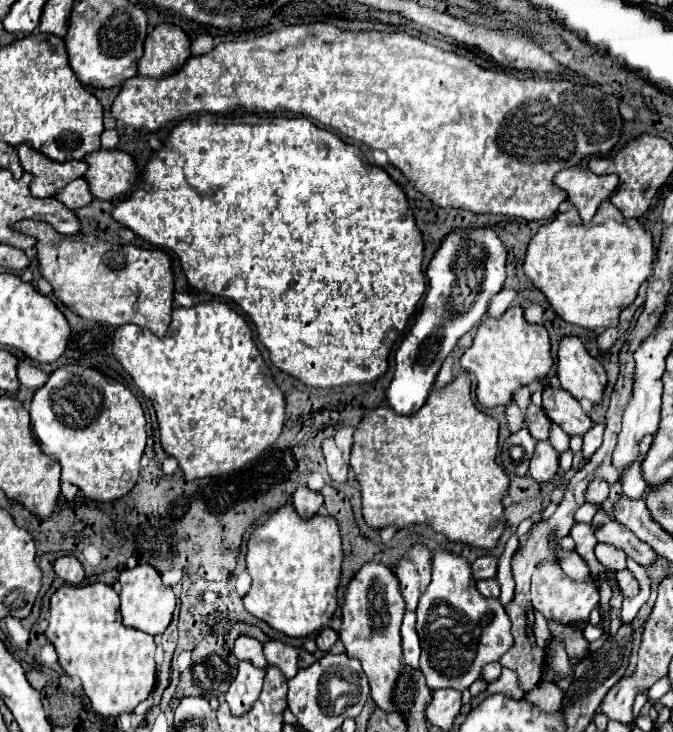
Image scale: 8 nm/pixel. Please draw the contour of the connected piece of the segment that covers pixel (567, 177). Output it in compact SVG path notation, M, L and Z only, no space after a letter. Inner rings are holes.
M569 168L555 176L555 184L569 194L569 202L579 210L583 222L589 222L599 204L605 202L619 184L619 176L597 176L591 170Z

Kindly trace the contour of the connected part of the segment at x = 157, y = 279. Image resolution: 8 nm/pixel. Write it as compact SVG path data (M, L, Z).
M21 220L15 224L15 230L23 234L31 234L37 238L37 256L39 256L39 270L41 276L53 286L53 294L61 300L67 308L87 320L95 320L101 324L123 326L123 324L137 324L141 328L149 328L155 336L165 336L171 314L173 314L173 270L167 252L159 248L139 248L133 244L111 244L97 240L95 236L63 236L51 224L41 220Z

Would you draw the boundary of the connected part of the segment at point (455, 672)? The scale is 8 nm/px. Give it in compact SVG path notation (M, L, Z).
M445 550L433 554L433 580L417 606L417 634L421 640L421 672L431 690L467 690L481 676L481 668L499 660L513 644L511 620L501 602L479 596L471 580L471 564Z

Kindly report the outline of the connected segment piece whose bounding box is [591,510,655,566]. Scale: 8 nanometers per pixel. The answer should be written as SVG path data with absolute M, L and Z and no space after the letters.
M599 510L593 520L591 520L591 528L593 528L593 534L599 542L605 542L609 546L615 546L619 550L623 550L629 558L633 558L637 564L649 564L653 562L655 558L655 552L639 542L639 538L633 536L631 530L623 528L623 524L619 524L617 520L609 518L603 510Z

